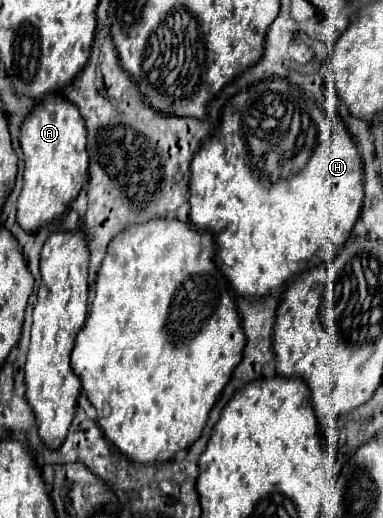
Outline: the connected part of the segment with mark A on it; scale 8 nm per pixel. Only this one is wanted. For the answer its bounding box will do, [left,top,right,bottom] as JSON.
[18,94,88,234]

